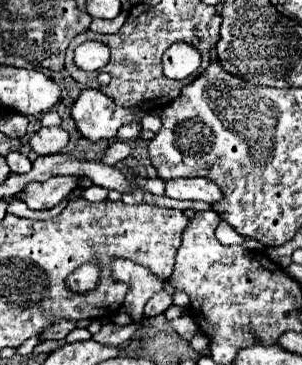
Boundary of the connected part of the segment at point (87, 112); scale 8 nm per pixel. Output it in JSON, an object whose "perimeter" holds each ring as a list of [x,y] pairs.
{"perimeter":[[[97,89],[81,91],[79,99],[73,103],[71,117],[81,131],[81,135],[89,141],[103,141],[113,139],[117,129],[125,123],[141,121],[147,115],[141,109],[125,109],[115,105],[107,95]]]}

